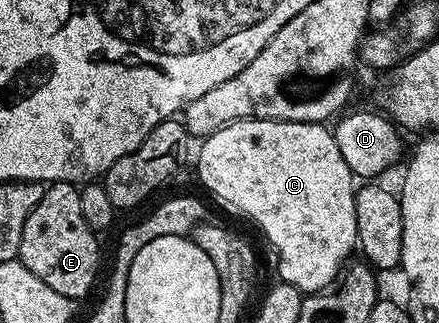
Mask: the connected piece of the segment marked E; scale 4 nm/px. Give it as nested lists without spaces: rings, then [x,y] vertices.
[[[54,183],[45,186],[42,201],[34,205],[34,213],[22,225],[22,245],[19,260],[34,277],[46,281],[54,293],[79,301],[92,287],[100,267],[100,243],[97,232],[86,225],[82,217],[82,201],[77,184]]]

